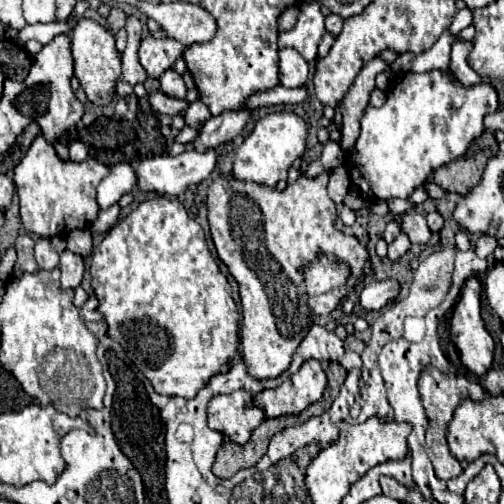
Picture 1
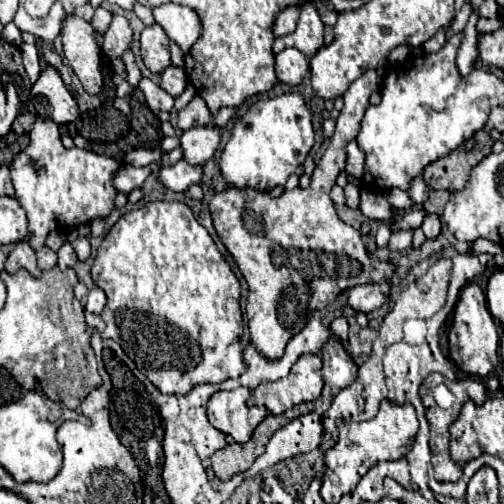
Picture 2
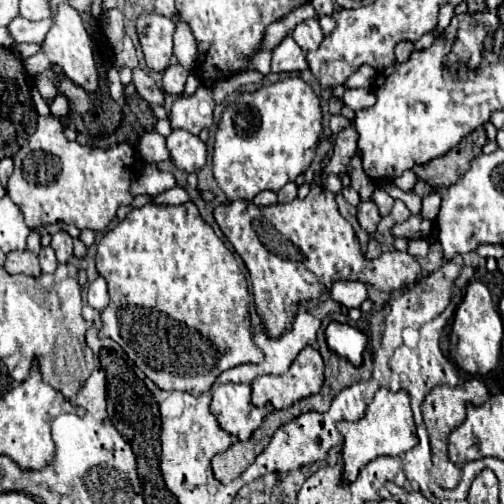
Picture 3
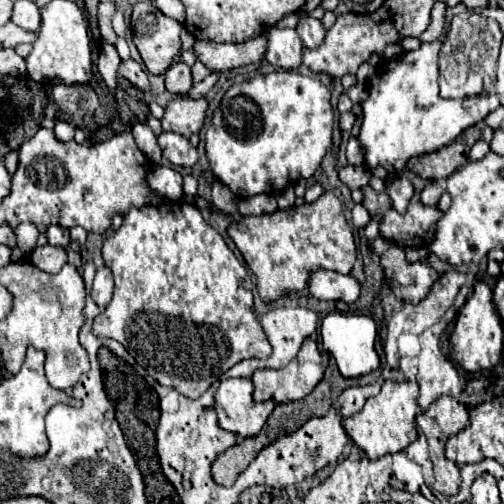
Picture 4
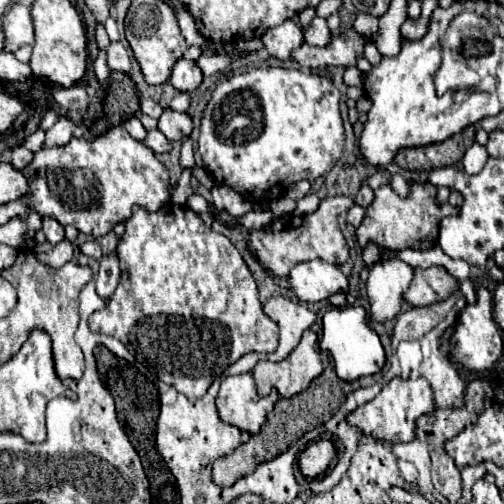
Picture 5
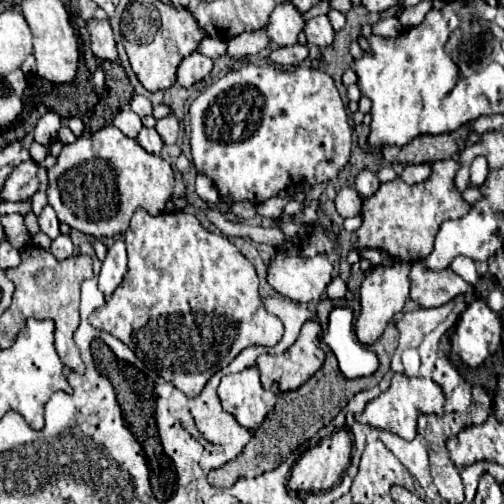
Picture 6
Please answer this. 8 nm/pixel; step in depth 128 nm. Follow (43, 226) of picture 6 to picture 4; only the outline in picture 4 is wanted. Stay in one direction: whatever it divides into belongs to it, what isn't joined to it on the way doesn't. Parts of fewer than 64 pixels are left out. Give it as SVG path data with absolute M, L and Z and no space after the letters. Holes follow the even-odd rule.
M48 226L48 244L56 246L56 248L68 248L70 244L70 232L66 228L60 226Z

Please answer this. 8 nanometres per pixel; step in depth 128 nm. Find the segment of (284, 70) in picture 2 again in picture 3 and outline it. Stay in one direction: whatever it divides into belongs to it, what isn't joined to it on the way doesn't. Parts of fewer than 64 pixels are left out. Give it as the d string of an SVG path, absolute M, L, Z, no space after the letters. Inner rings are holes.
M286 36L280 46L274 48L274 56L272 56L272 72L280 74L280 72L302 72L308 68L306 62L306 54L300 50L300 46Z

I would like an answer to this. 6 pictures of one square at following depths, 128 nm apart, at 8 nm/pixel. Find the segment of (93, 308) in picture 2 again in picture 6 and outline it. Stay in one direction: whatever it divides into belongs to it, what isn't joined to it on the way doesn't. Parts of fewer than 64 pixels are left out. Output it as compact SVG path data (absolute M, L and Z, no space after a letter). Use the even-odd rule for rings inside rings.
M120 236L108 248L108 254L102 262L102 270L98 276L100 292L108 298L116 290L116 286L122 282L124 274L126 274L126 246L124 246L124 238Z

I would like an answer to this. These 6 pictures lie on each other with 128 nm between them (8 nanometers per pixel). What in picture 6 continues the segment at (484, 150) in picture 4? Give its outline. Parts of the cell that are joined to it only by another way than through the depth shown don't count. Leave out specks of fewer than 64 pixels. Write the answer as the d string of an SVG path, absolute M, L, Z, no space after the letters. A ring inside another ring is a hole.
M476 156L472 166L470 166L470 182L472 186L480 186L488 176L488 162L484 160L484 156Z

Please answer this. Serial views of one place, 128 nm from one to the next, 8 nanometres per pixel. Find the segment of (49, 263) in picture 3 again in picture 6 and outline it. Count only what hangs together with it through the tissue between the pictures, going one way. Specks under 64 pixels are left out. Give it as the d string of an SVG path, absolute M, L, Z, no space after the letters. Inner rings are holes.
M60 234L56 240L52 240L52 246L50 246L50 252L56 260L66 260L74 254L74 244L70 240L70 236L64 236Z

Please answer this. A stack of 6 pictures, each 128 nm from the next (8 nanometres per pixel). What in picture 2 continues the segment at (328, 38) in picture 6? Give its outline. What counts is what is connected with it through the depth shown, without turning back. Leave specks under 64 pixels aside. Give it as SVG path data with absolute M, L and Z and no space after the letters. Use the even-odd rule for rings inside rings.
M314 2L300 6L300 20L294 32L284 36L286 46L298 48L304 56L312 58L324 46L324 22Z

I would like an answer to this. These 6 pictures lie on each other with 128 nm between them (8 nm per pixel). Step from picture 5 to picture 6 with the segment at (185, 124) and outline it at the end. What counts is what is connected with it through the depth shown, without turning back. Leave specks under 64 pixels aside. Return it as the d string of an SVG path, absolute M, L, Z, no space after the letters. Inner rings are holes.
M166 116L156 122L156 130L162 136L164 144L174 144L180 136L180 122L174 116Z

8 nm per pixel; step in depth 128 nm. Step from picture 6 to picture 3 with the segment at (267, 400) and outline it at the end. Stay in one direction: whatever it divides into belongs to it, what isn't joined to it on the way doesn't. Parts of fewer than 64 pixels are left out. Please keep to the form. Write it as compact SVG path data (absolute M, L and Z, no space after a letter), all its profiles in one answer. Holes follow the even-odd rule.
M222 384L214 390L210 412L222 430L238 440L248 440L270 410L268 406L256 408L250 402L248 384Z

